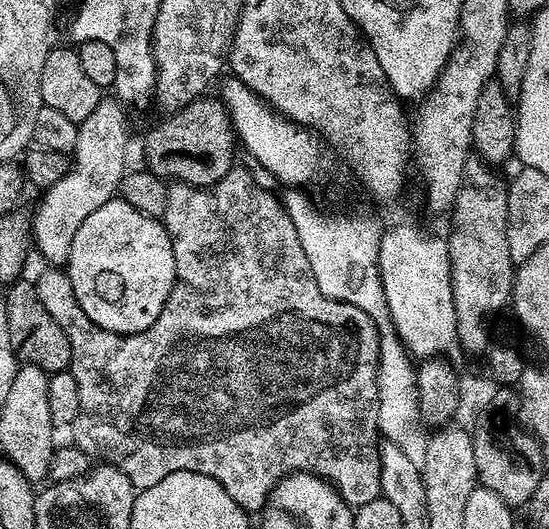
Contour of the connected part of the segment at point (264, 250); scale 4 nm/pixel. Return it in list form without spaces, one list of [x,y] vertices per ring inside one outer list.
[[[233,168],[218,184],[210,188],[196,188],[187,186],[184,182],[171,182],[167,187],[165,212],[161,221],[173,244],[175,283],[165,300],[165,308],[161,308],[161,316],[157,316],[157,320],[145,332],[114,334],[93,324],[93,320],[89,320],[89,316],[81,312],[73,296],[73,284],[66,269],[43,268],[47,270],[34,275],[37,297],[41,299],[41,304],[45,304],[49,316],[53,316],[57,324],[61,324],[61,332],[65,332],[69,340],[69,369],[73,380],[77,380],[77,393],[81,404],[73,427],[74,445],[78,446],[81,452],[85,452],[88,459],[117,468],[125,476],[129,476],[136,491],[153,488],[153,484],[165,480],[165,476],[173,472],[197,472],[201,476],[217,480],[217,484],[221,484],[221,488],[225,488],[225,492],[229,492],[229,496],[237,500],[242,510],[248,512],[262,511],[275,485],[286,475],[296,472],[323,478],[352,508],[381,497],[381,435],[377,416],[379,328],[373,319],[361,312],[361,308],[348,302],[326,298],[321,288],[317,288],[317,280],[313,280],[313,272],[309,268],[309,260],[305,260],[301,240],[297,240],[297,228],[293,228],[293,220],[289,220],[282,201],[278,197],[274,198],[261,183],[255,182],[249,171]]]

